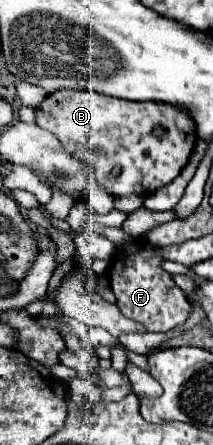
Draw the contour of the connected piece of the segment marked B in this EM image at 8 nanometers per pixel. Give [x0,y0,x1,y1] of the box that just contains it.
[36,89,196,197]

